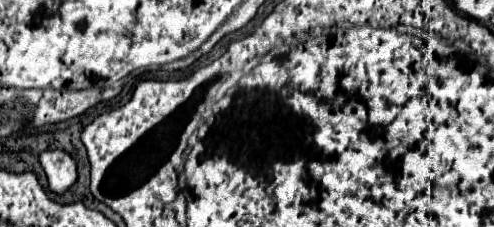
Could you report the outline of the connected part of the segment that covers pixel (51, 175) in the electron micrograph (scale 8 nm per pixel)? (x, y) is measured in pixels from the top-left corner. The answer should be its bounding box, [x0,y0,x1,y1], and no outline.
[39,150,77,194]

